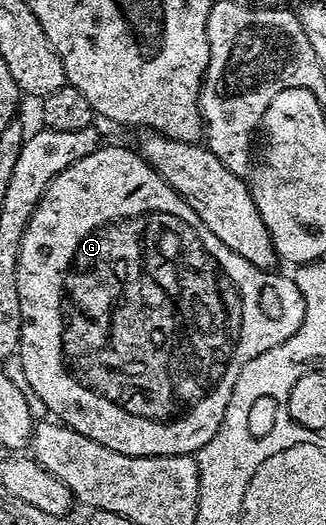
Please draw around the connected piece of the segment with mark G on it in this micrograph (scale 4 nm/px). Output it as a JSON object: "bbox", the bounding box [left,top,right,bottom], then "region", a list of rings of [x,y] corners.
{"bbox":[16,145,306,457],"region":[[[110,145],[105,149],[106,146],[101,151],[72,163],[70,168],[65,169],[60,175],[56,175],[56,179],[52,179],[52,183],[46,188],[46,193],[40,199],[40,203],[24,231],[24,239],[18,256],[18,266],[16,267],[16,287],[20,291],[20,303],[22,304],[23,323],[20,354],[24,361],[25,376],[32,383],[36,395],[40,395],[40,399],[47,404],[49,412],[61,424],[66,425],[69,429],[75,429],[80,435],[84,435],[112,451],[120,451],[120,455],[132,455],[133,457],[167,457],[168,455],[180,455],[181,453],[194,455],[209,443],[212,435],[216,435],[216,431],[224,419],[224,411],[228,411],[228,399],[232,399],[232,387],[236,387],[236,375],[240,375],[240,371],[246,366],[246,363],[256,359],[256,355],[264,355],[264,351],[272,351],[272,347],[276,347],[280,343],[292,339],[292,335],[296,335],[296,331],[306,314],[304,299],[296,287],[293,276],[286,275],[278,281],[277,272],[256,271],[254,266],[247,265],[243,257],[238,257],[236,251],[223,249],[222,244],[216,241],[211,233],[207,233],[206,228],[201,225],[200,215],[196,215],[196,211],[192,211],[188,207],[188,203],[182,200],[181,195],[176,193],[173,187],[166,184],[166,180],[159,177],[157,171],[142,159],[141,152],[126,153],[126,149],[122,145]]]}

